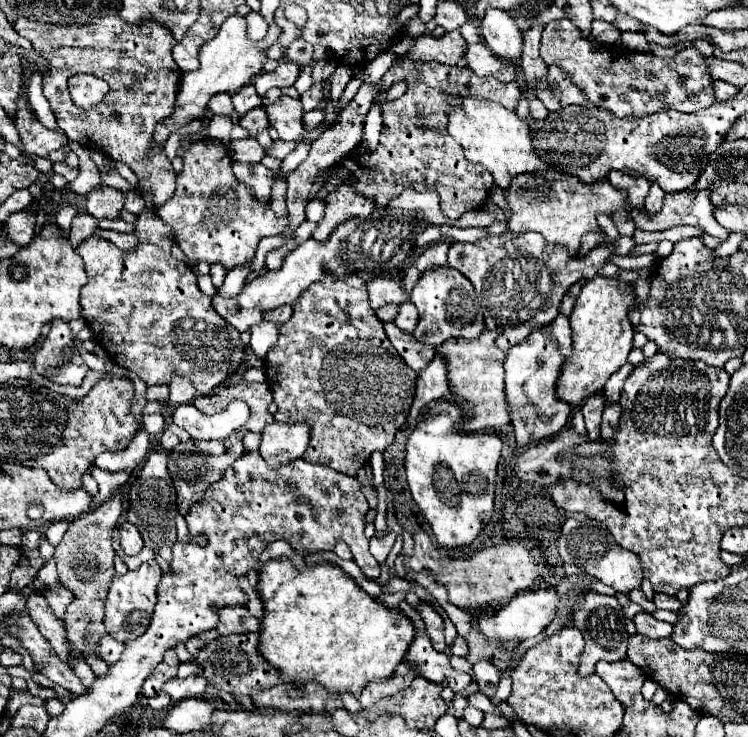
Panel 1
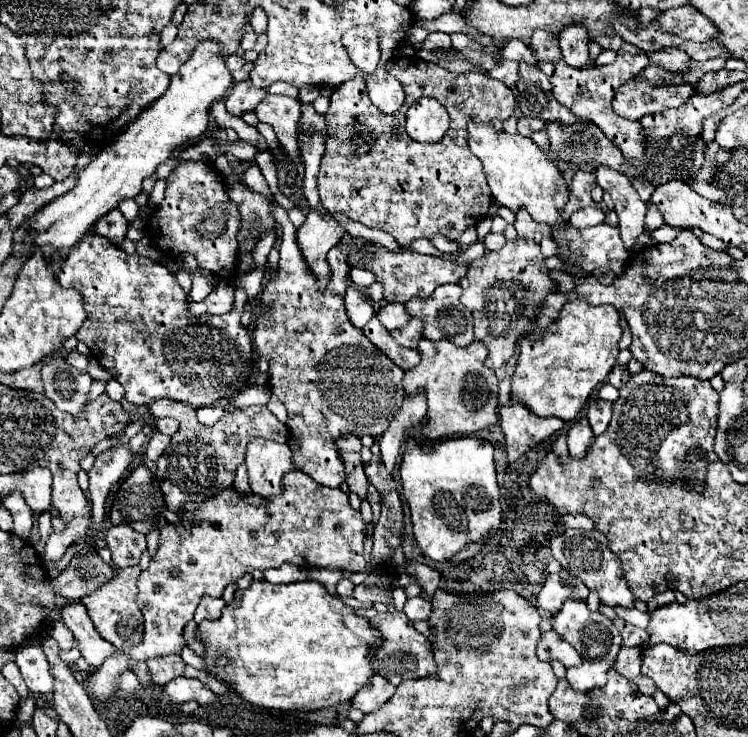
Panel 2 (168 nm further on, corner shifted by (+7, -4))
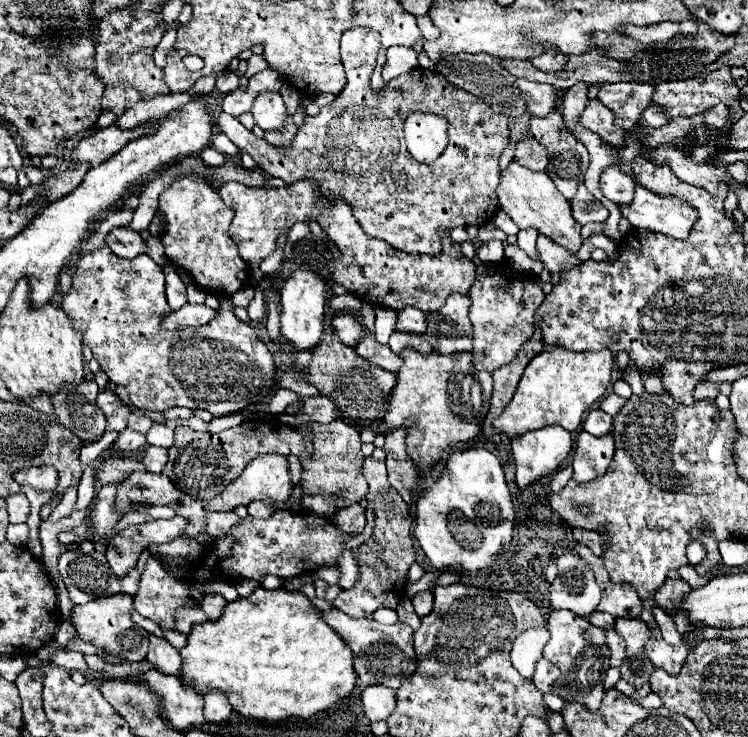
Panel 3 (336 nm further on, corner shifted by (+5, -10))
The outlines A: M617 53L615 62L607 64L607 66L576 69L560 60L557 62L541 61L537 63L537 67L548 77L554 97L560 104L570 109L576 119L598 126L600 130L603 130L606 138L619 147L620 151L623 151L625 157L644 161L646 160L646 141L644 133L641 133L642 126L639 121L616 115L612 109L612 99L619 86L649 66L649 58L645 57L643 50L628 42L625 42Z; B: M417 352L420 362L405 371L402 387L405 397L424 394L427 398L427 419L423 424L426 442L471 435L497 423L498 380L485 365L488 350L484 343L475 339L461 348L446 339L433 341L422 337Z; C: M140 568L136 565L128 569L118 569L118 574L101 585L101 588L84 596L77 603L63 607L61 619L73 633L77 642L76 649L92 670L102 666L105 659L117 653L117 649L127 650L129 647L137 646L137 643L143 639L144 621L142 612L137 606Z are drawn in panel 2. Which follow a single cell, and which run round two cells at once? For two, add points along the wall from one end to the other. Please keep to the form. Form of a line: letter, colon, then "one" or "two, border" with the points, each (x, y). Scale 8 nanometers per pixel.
A: one
B: one
C: two, border (78, 601), (84, 606), (93, 627), (117, 648)

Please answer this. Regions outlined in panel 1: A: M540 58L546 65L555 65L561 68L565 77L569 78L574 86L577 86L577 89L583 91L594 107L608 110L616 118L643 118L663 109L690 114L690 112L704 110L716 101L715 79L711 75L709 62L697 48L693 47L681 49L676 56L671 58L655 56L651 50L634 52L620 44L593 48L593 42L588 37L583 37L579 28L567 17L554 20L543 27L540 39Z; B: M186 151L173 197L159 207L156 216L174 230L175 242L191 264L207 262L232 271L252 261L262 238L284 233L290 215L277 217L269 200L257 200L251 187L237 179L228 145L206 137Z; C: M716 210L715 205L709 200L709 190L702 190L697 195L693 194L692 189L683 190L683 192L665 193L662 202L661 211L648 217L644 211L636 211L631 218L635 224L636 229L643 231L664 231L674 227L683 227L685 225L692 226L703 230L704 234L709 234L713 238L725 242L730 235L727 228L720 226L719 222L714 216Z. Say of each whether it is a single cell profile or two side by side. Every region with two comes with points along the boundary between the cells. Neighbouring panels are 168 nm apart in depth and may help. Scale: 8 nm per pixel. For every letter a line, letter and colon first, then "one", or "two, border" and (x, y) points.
A: one
B: one
C: one

